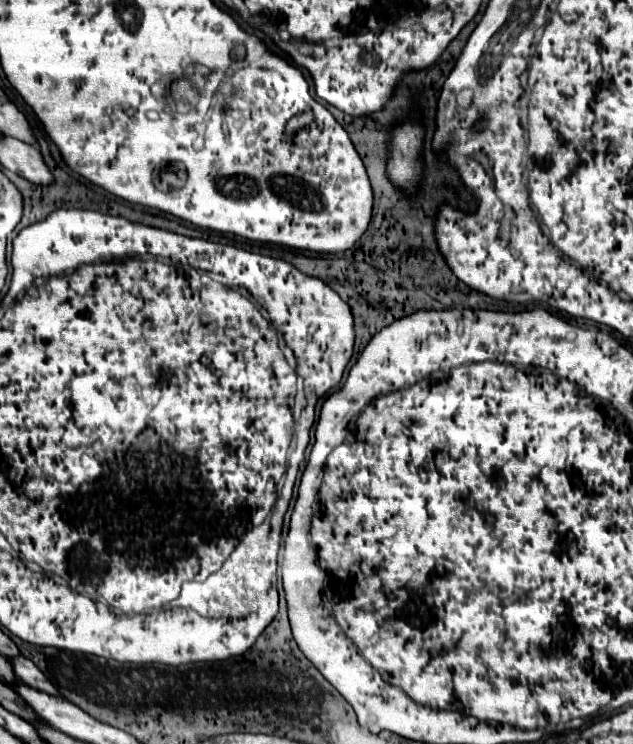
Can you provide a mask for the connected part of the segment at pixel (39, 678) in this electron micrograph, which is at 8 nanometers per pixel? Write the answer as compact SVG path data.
M16 656L16 658L10 658L12 666L14 666L14 672L16 676L22 680L22 682L28 682L28 686L36 686L36 690L44 690L46 694L56 694L56 696L62 696L54 686L52 682L36 668L36 664L24 656Z

